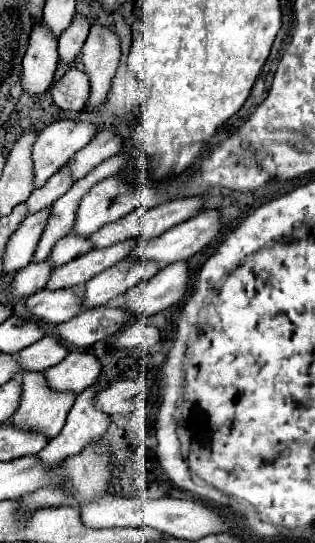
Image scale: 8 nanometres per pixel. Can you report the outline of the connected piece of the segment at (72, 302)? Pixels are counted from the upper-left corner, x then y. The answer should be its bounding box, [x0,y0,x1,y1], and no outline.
[26,290,80,324]

